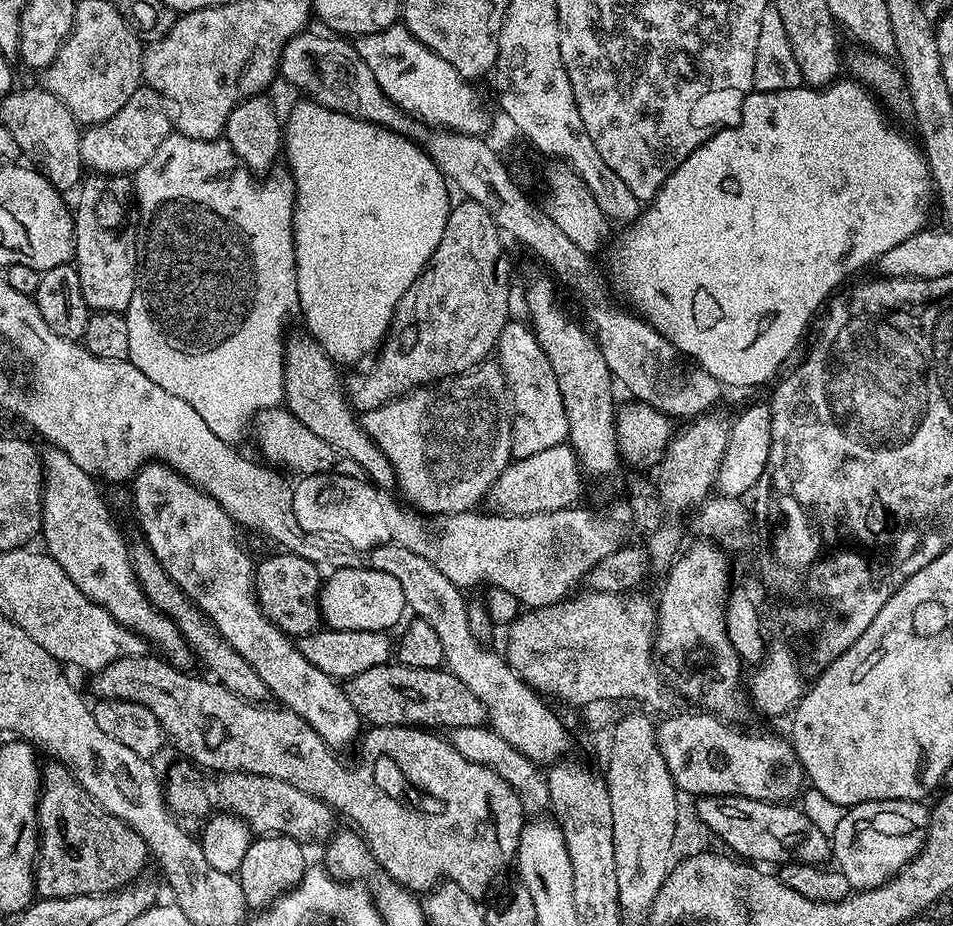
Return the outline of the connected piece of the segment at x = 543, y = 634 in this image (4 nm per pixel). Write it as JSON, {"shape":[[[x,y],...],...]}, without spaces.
{"shape":[[[588,590],[585,596],[580,596],[577,600],[573,598],[565,599],[561,603],[553,604],[551,607],[533,608],[531,610],[521,611],[516,617],[516,621],[507,629],[508,632],[508,652],[506,651],[506,659],[513,671],[520,676],[521,679],[535,689],[537,693],[543,694],[545,697],[553,696],[556,700],[565,700],[568,704],[579,704],[585,706],[592,702],[604,700],[614,702],[614,700],[645,700],[652,708],[668,708],[674,701],[673,693],[670,691],[665,679],[660,674],[657,661],[654,659],[654,641],[658,636],[658,608],[655,603],[652,604],[644,596],[639,596],[639,591],[631,590],[620,593],[599,592]]]}

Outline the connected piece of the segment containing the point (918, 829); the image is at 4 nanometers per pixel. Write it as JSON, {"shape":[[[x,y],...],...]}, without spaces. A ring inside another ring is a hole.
{"shape":[[[871,800],[854,804],[845,811],[842,822],[838,822],[838,830],[834,830],[830,839],[835,867],[839,868],[842,874],[846,874],[853,889],[882,886],[889,878],[897,876],[919,854],[928,829],[929,809],[924,807],[923,803],[914,800]]]}

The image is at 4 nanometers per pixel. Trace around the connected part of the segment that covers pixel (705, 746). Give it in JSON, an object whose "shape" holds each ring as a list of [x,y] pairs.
{"shape":[[[688,710],[682,716],[672,716],[659,721],[658,743],[660,753],[681,793],[689,792],[692,798],[701,796],[749,796],[755,800],[769,802],[792,802],[805,791],[806,777],[800,759],[791,743],[768,732],[739,732],[736,726],[725,722],[719,716],[703,710]]]}

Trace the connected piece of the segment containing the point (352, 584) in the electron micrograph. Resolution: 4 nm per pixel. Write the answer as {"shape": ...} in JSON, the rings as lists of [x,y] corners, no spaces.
{"shape":[[[363,566],[338,569],[328,577],[320,589],[320,614],[328,628],[388,632],[400,619],[405,619],[406,603],[402,588],[398,579],[390,574]]]}

